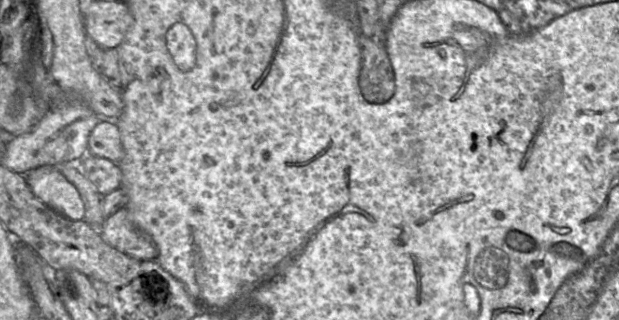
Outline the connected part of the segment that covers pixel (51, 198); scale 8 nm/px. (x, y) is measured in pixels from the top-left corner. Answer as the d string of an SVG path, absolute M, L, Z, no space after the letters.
M44 165L25 175L33 194L43 203L70 220L83 220L85 207L77 188L68 181L58 167Z

